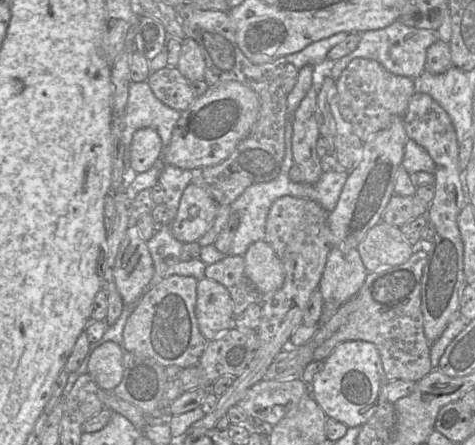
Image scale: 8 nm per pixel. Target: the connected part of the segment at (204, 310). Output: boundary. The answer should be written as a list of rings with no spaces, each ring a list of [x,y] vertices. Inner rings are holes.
[[[204,278],[197,283],[195,313],[200,332],[208,341],[235,326],[228,289],[211,279]]]

